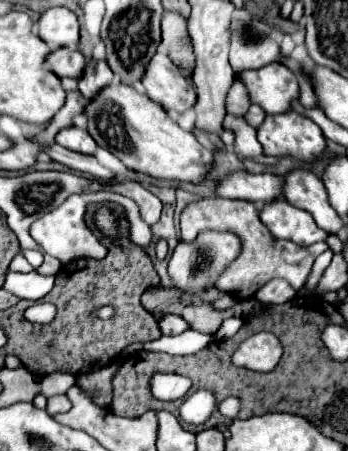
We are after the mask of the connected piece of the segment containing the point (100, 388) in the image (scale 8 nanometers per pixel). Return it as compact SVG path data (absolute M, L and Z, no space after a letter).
M111 364L111 366L105 366L97 372L91 372L91 374L81 374L77 378L77 386L85 392L91 394L91 400L103 408L111 406L111 378L117 370L117 364Z

